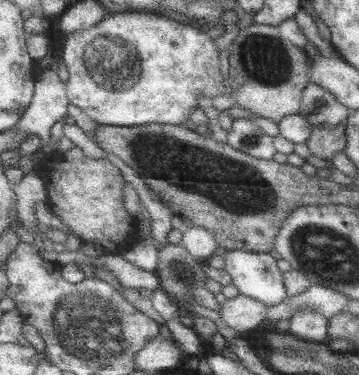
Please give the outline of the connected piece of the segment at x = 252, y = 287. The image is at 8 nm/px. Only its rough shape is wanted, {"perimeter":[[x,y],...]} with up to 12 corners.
{"perimeter":[[227,250],[222,265],[244,295],[290,295],[270,253]]}

